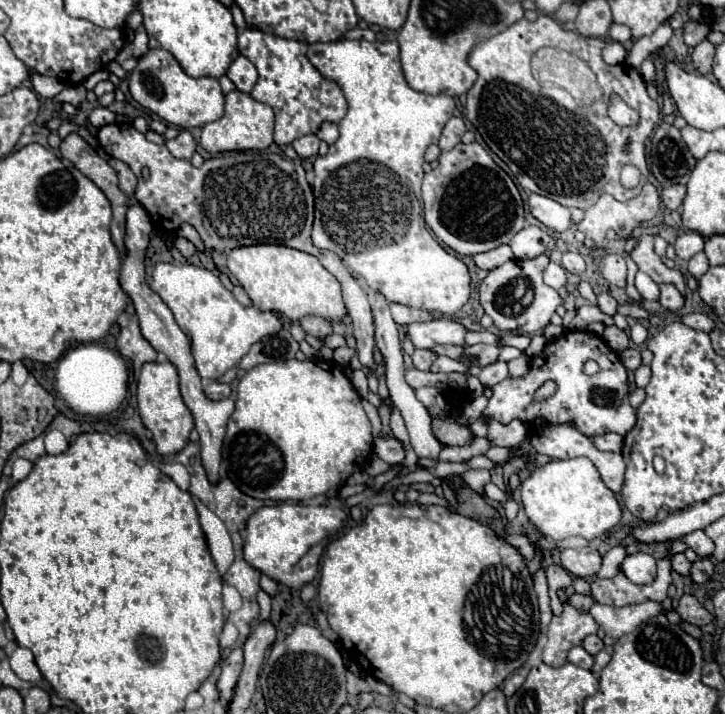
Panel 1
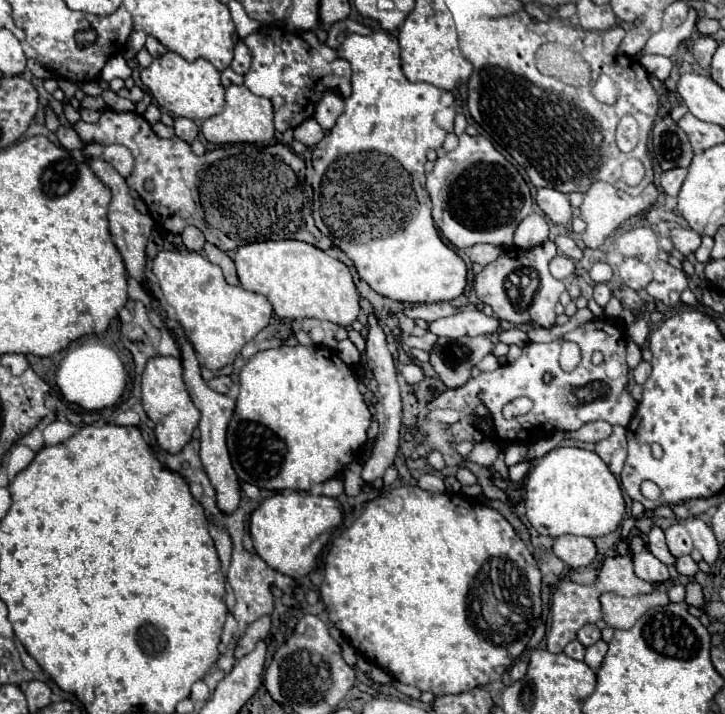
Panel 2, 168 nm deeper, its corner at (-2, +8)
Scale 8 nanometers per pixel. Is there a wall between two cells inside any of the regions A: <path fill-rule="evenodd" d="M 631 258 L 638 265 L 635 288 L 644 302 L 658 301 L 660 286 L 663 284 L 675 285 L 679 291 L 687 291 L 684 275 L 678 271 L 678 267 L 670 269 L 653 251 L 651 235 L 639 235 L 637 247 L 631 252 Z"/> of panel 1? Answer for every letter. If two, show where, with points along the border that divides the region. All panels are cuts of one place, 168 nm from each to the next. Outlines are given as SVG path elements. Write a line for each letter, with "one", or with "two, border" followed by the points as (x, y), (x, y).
A: two, border (638, 270), (645, 272), (659, 286)

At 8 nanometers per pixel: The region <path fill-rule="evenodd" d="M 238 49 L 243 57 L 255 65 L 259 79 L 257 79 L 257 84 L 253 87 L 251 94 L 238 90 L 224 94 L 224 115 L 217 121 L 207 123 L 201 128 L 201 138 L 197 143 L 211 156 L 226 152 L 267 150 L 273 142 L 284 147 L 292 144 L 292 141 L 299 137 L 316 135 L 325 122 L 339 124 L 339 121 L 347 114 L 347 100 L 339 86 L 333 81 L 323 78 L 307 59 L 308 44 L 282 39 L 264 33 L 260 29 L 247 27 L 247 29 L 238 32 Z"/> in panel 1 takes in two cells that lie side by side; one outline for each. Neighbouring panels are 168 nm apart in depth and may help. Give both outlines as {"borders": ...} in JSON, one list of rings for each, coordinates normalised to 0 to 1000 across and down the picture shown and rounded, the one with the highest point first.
{"borders":[[[[341,38],[328,45],[328,69],[352,91],[357,105],[346,136],[377,151],[381,203],[392,206],[412,192],[436,189],[448,171],[468,174],[479,160],[479,140],[468,120],[446,109],[423,83],[425,62]]],[[[328,126],[309,132],[309,137],[309,161],[277,179],[277,193],[272,200],[291,218],[312,213],[368,210],[378,199],[377,151],[349,139],[345,132]]]]}

